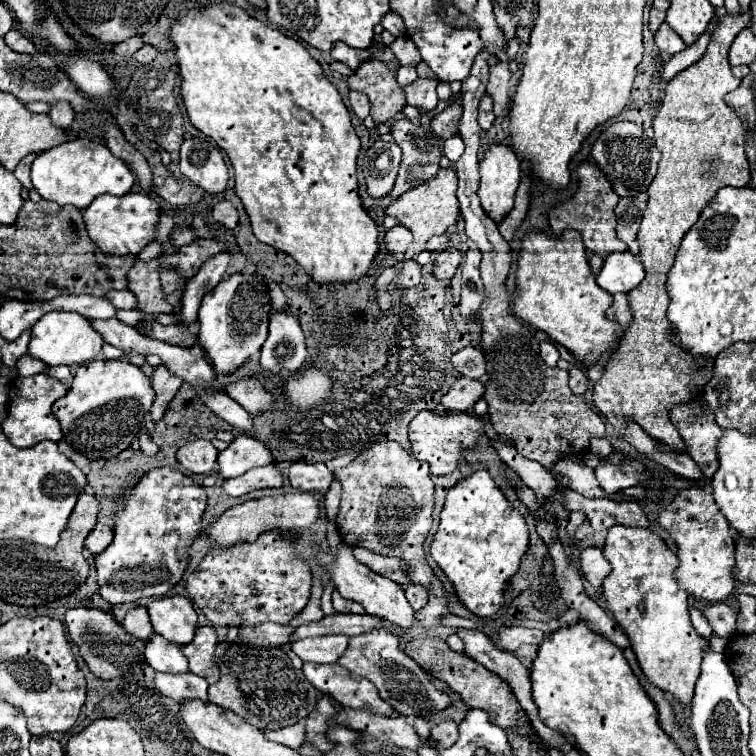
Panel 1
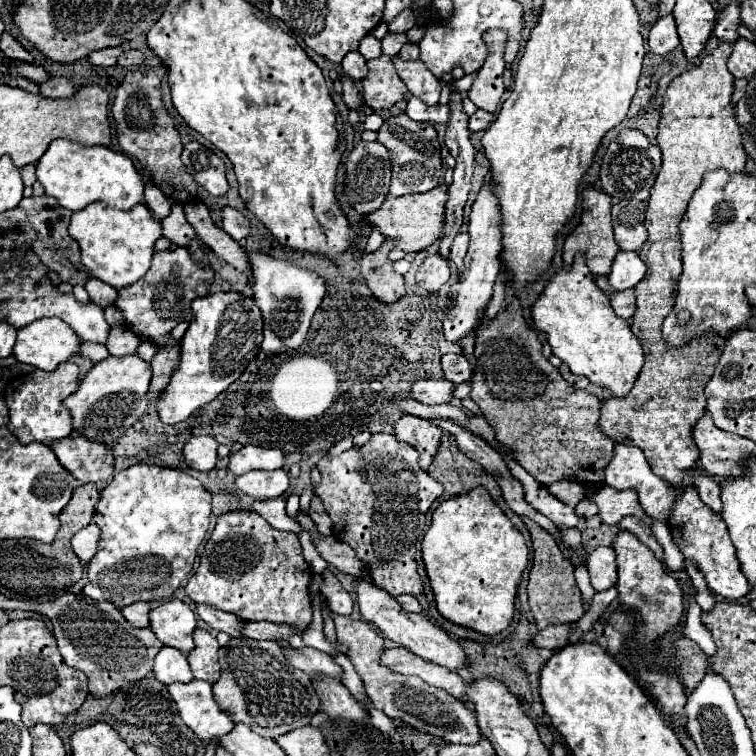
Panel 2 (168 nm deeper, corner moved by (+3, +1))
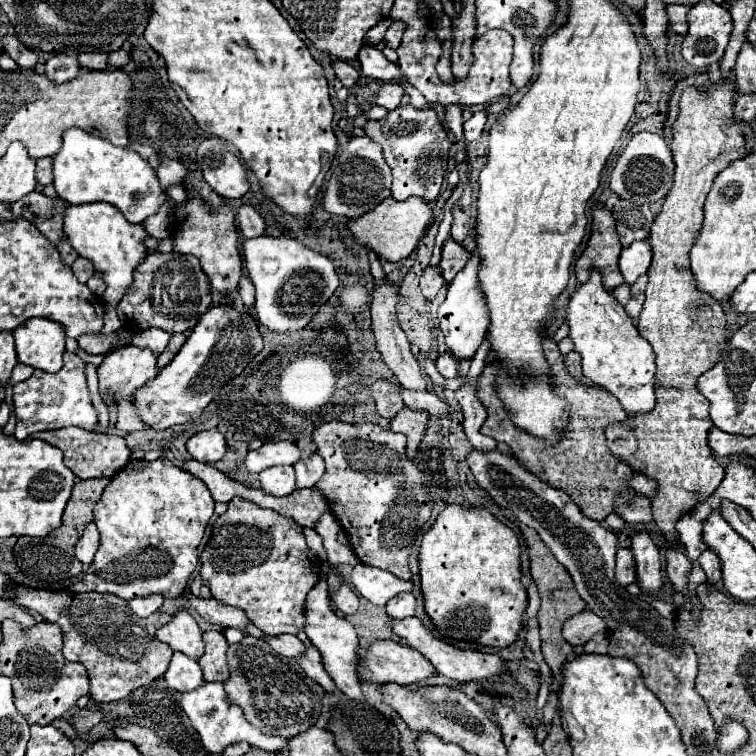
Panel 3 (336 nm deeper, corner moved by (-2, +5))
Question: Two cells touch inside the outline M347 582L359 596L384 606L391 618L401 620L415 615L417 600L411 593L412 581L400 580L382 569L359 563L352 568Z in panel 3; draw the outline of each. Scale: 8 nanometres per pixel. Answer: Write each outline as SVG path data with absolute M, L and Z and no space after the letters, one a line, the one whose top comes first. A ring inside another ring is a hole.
M364 563L356 564L352 568L347 581L358 595L366 600L386 606L386 603L401 593L411 593L414 584L412 581L403 581L387 574L382 569L368 566Z
M401 593L386 603L385 609L388 616L394 619L404 619L415 615L416 598L412 593Z

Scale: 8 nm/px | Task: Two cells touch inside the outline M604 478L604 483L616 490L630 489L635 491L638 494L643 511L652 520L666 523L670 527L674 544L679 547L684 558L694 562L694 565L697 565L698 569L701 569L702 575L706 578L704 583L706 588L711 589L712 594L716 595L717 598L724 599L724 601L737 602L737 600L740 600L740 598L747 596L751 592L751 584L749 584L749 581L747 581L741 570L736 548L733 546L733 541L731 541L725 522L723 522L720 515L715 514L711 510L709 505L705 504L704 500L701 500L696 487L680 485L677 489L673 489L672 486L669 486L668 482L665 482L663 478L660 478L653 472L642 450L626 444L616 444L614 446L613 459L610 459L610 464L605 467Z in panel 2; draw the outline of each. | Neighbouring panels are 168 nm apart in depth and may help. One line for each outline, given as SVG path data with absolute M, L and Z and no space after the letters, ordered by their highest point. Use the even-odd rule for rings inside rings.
M616 444L614 446L613 459L610 459L610 464L605 467L605 484L612 486L616 490L630 489L638 494L639 502L643 511L647 513L652 520L657 520L661 523L668 523L670 513L674 508L674 501L685 491L685 486L673 489L653 472L649 462L645 459L644 452L635 446L628 446L626 444Z
M685 487L685 491L674 501L673 511L670 513L667 523L674 544L679 547L684 558L694 562L694 565L701 569L702 575L706 578L705 586L711 589L712 594L724 601L737 602L751 592L751 584L745 578L737 558L736 548L729 536L727 526L720 515L715 514L710 506L701 500L696 487Z

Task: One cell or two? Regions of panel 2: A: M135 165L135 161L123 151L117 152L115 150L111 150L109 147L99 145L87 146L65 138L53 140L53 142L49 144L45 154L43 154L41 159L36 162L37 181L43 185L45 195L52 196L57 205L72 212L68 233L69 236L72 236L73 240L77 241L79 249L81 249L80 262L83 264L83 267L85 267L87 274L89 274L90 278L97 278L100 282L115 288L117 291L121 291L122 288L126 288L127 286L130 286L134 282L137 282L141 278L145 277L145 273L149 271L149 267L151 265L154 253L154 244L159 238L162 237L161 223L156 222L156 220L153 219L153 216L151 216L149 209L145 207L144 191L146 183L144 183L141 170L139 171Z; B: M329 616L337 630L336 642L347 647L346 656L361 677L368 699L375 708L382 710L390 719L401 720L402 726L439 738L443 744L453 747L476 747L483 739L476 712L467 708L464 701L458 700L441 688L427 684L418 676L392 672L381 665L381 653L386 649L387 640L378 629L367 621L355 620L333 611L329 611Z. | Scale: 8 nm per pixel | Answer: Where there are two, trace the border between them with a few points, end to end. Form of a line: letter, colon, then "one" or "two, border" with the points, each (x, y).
A: two, border (143, 203), (124, 210), (110, 207), (103, 201), (93, 201), (72, 213)
B: one

